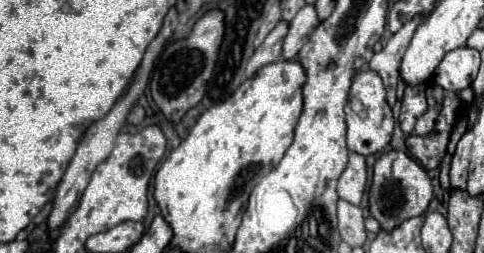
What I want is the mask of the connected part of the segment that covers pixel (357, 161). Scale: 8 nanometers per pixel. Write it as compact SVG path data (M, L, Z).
M350 153L350 161L348 167L344 169L344 173L338 179L338 195L340 199L352 203L352 205L360 205L364 189L366 189L366 163L364 157L358 153Z

